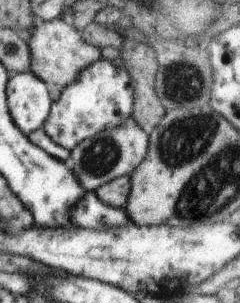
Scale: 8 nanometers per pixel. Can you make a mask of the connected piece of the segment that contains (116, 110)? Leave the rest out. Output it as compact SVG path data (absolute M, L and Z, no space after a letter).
M102 58L80 71L76 81L72 81L68 87L61 88L60 97L52 102L42 128L56 145L72 151L88 137L94 137L104 129L114 130L114 127L124 125L126 119L132 116L132 107L134 86L126 68L116 67L110 60Z

